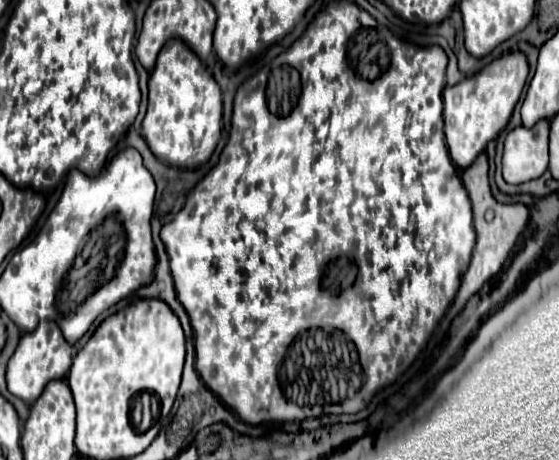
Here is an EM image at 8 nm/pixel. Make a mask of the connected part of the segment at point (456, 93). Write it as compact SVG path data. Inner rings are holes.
M523 52L503 54L501 58L487 64L479 74L461 80L455 86L443 90L443 118L445 118L445 138L449 156L457 168L467 168L485 150L485 146L499 136L507 126L515 104L523 92L529 76L527 58Z

